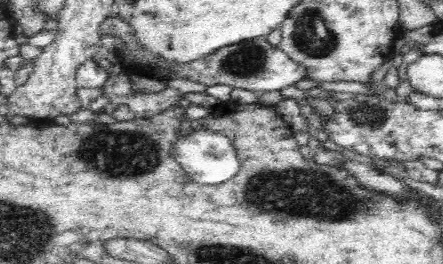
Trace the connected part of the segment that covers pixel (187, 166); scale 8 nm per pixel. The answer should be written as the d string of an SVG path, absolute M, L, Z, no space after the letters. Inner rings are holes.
M208 127L179 137L170 146L170 155L181 166L181 170L191 176L191 180L199 185L219 185L225 180L231 180L240 171L240 161L233 141L229 140L223 131L216 131Z

